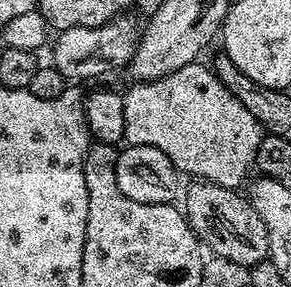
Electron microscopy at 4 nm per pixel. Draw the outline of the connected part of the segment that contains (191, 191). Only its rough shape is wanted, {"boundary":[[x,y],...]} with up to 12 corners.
{"boundary":[[194,179],[186,219],[213,256],[269,258],[268,227],[238,189]]}

